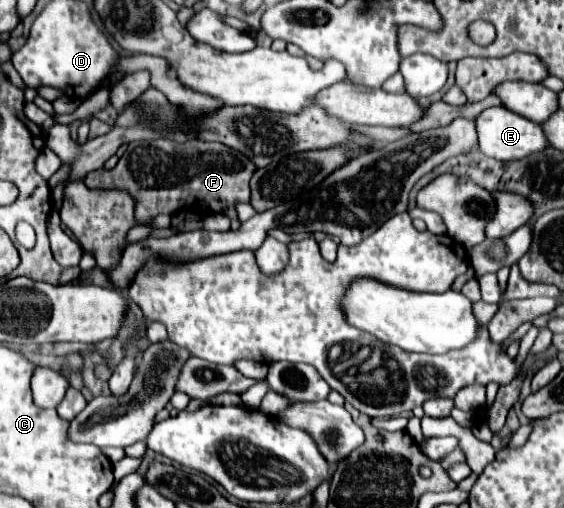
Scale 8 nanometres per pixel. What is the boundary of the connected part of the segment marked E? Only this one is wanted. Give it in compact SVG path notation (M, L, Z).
M492 106L482 110L476 116L476 132L478 132L478 150L484 156L496 158L496 160L520 160L536 150L544 150L548 146L546 138L542 136L542 130L538 124L534 124L528 118L522 118L520 114L502 108L502 106Z

